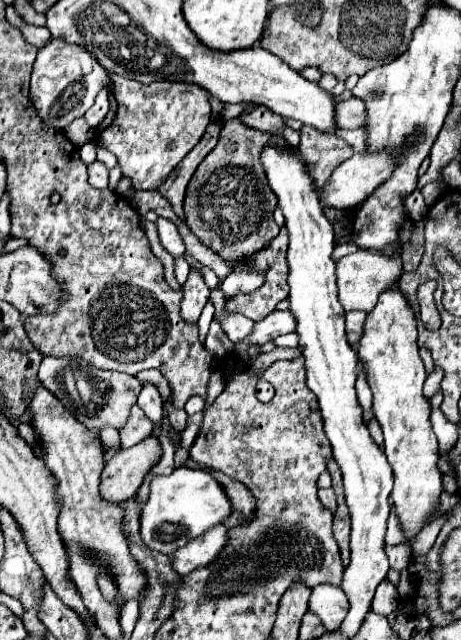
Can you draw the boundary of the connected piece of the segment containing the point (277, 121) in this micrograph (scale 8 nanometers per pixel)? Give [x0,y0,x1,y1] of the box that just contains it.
[241,106,299,146]

